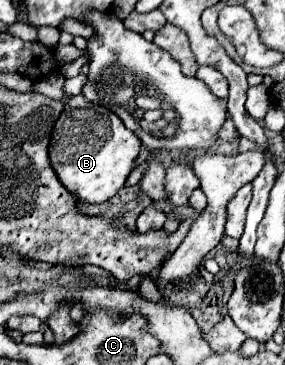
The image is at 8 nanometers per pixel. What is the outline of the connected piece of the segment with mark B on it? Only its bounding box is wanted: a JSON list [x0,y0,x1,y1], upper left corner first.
[48,94,140,204]

